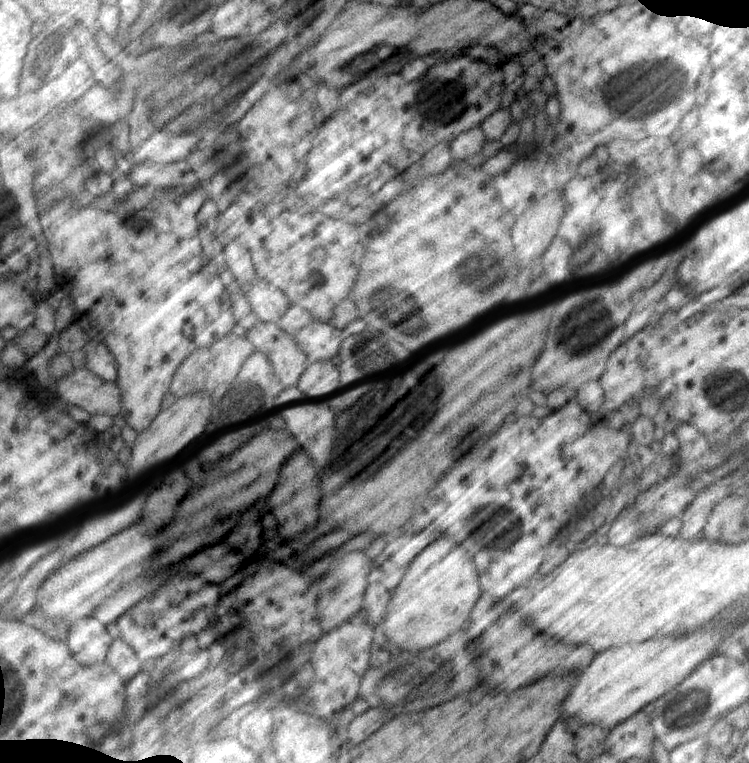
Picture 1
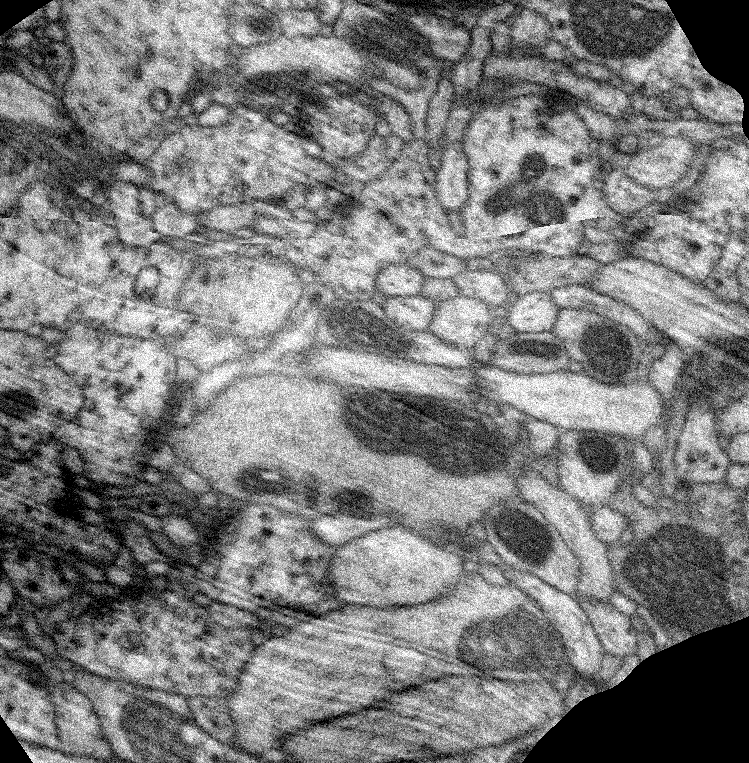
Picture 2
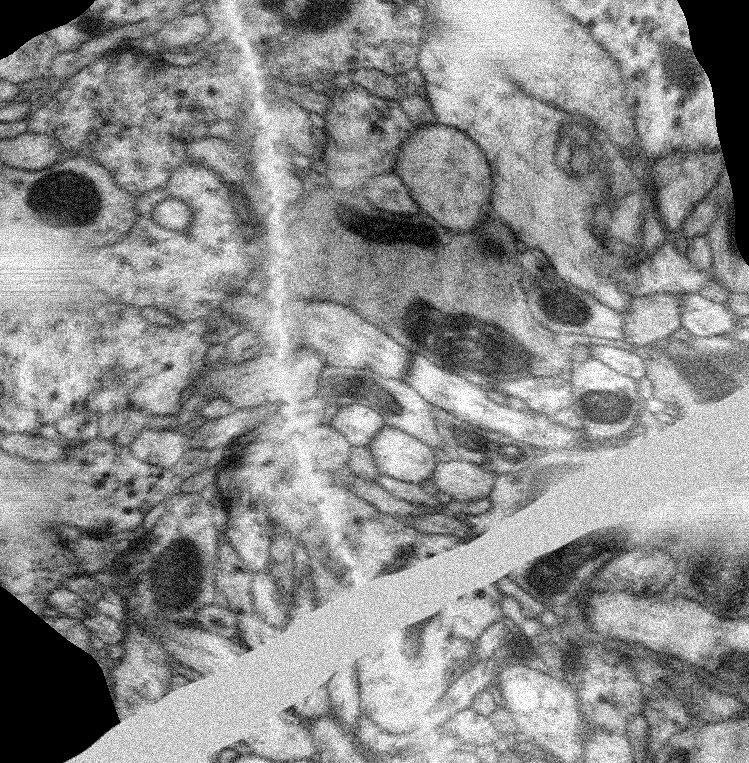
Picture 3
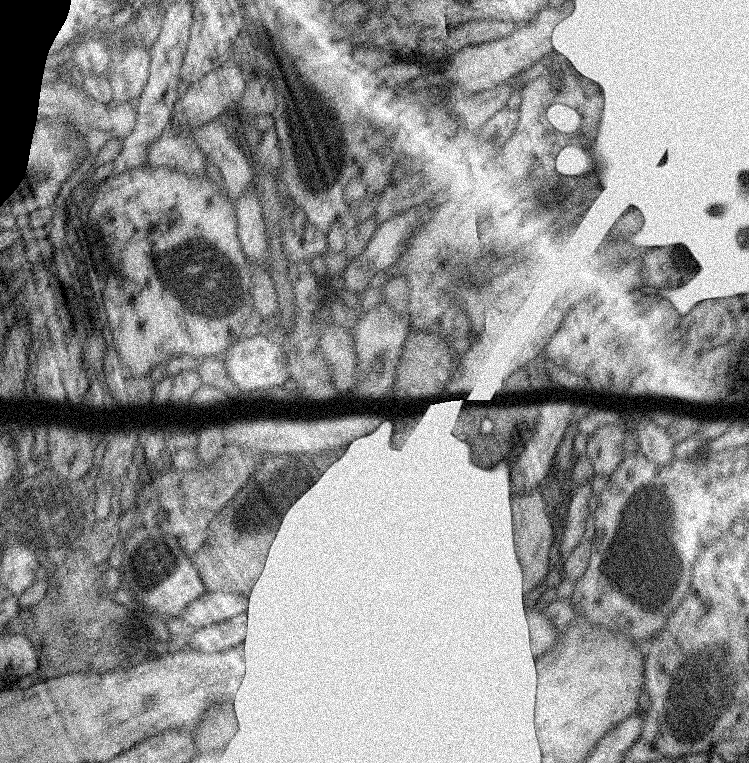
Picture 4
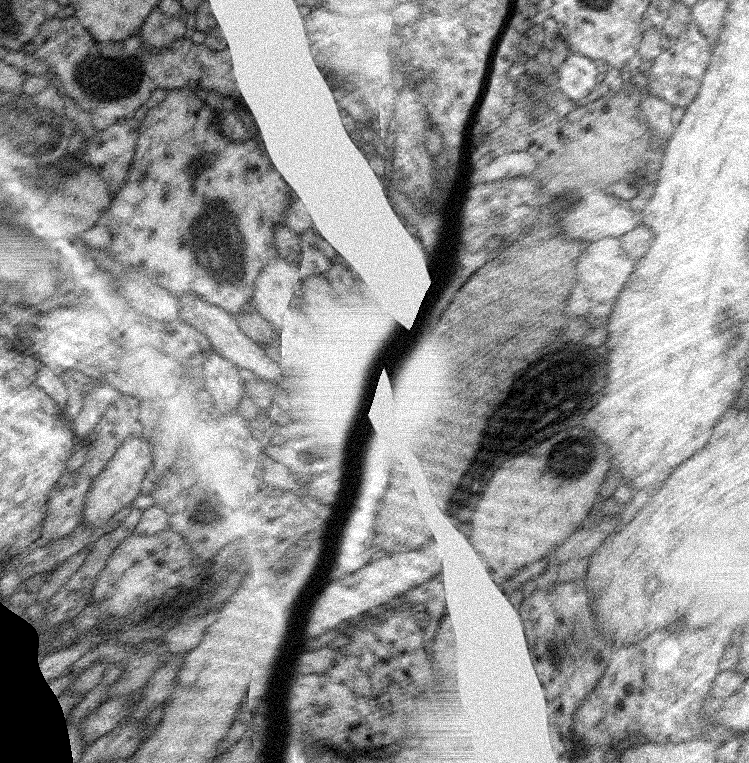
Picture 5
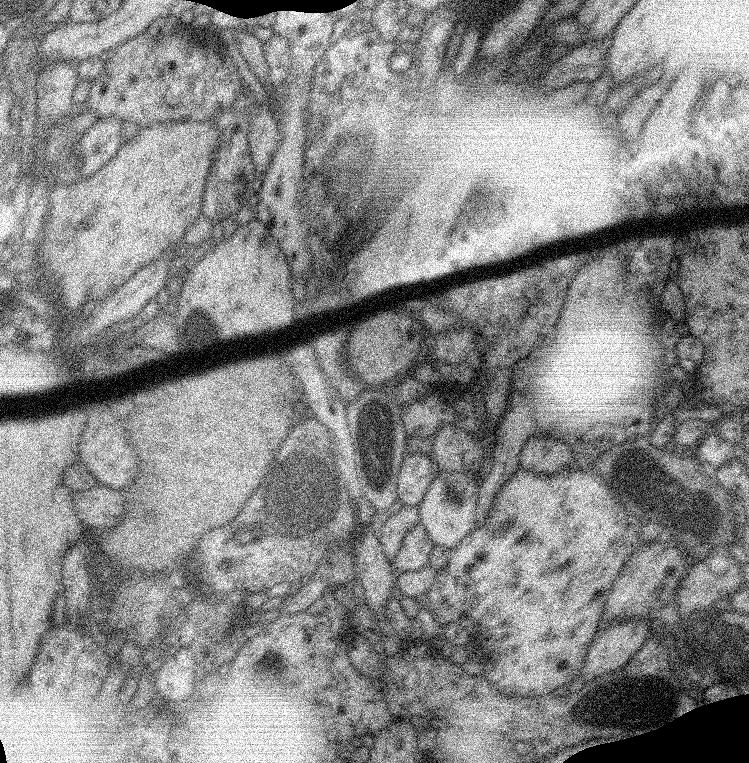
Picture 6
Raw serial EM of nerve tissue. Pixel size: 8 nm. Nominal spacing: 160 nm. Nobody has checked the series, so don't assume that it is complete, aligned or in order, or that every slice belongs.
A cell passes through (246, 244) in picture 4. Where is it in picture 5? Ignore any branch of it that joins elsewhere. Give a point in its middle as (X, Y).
(223, 331)

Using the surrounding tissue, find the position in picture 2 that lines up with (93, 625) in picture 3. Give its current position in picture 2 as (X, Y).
(302, 23)

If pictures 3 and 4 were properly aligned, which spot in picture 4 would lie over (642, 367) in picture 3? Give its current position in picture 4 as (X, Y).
(167, 623)

